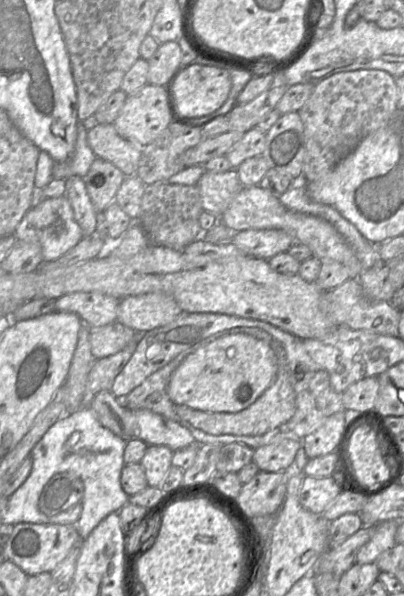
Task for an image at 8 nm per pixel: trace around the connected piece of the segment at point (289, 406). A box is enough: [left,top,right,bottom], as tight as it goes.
[176,327,296,436]

